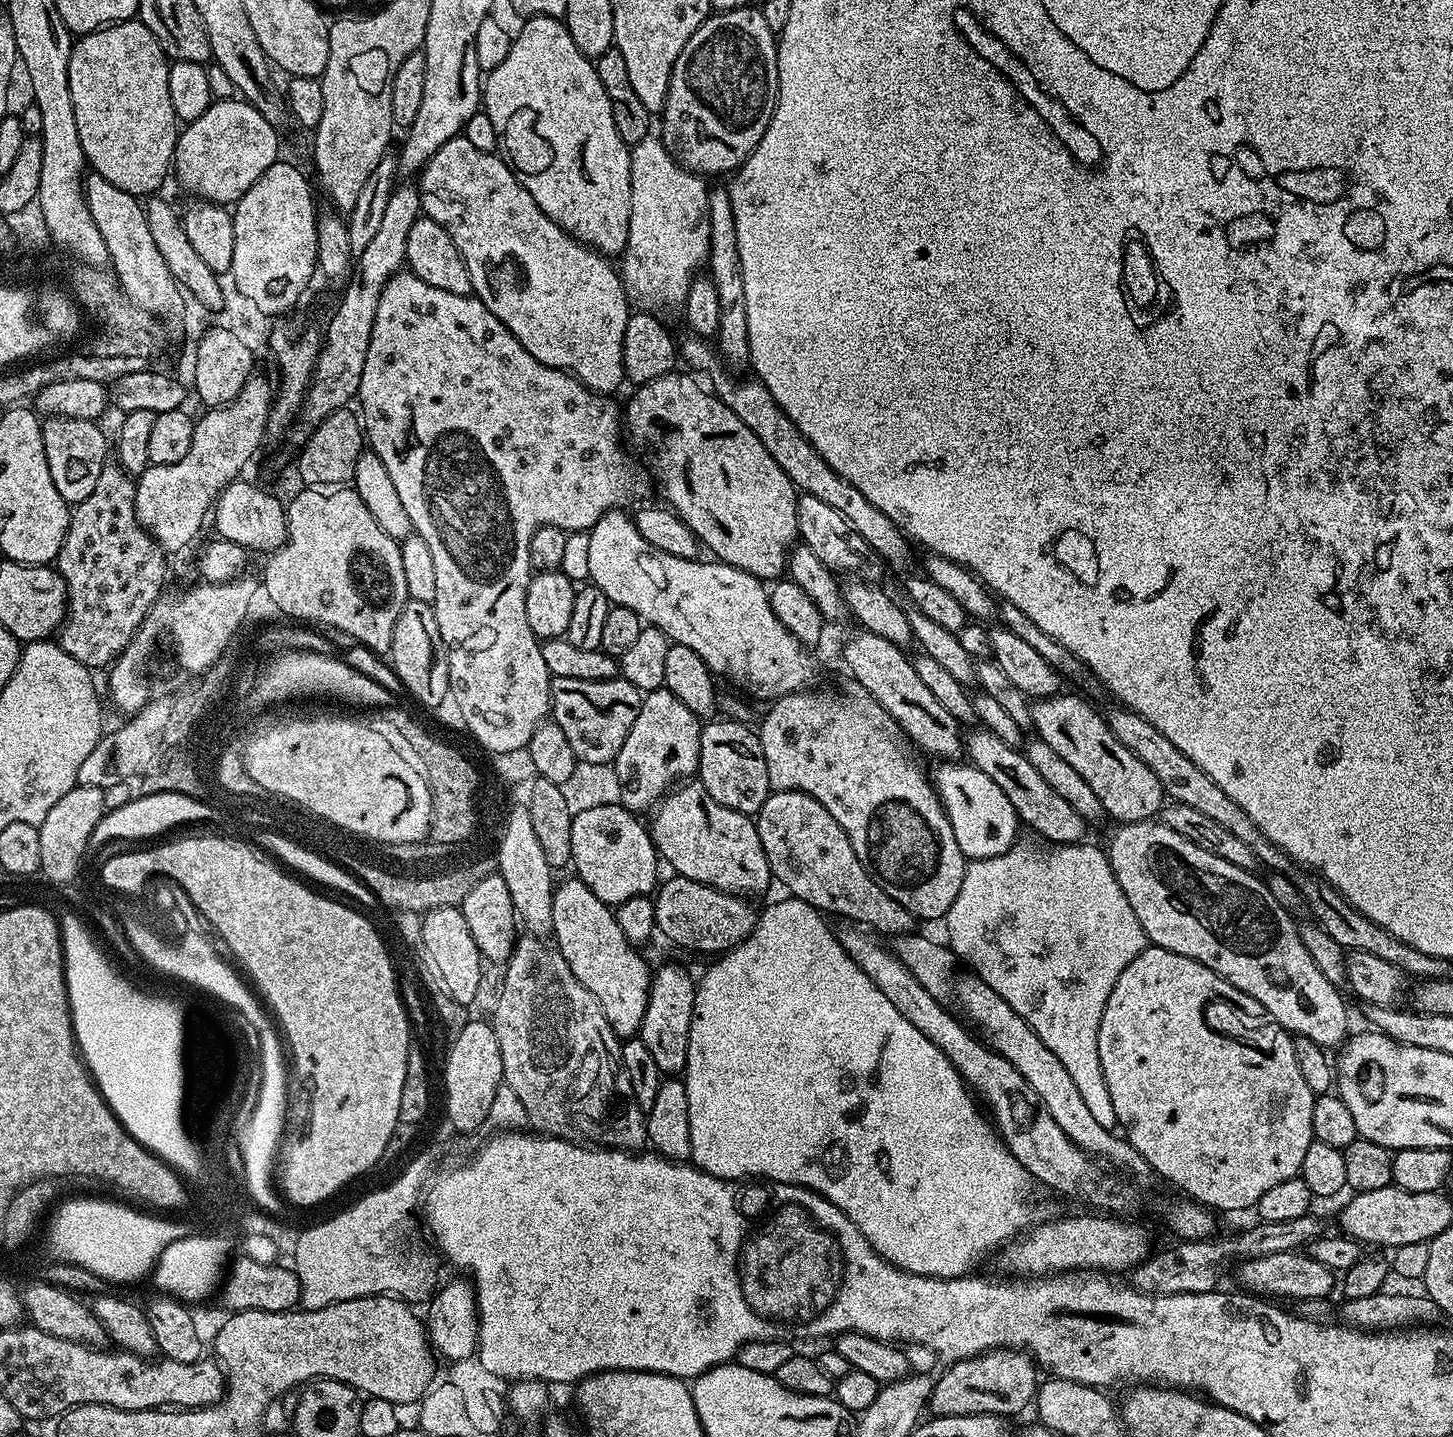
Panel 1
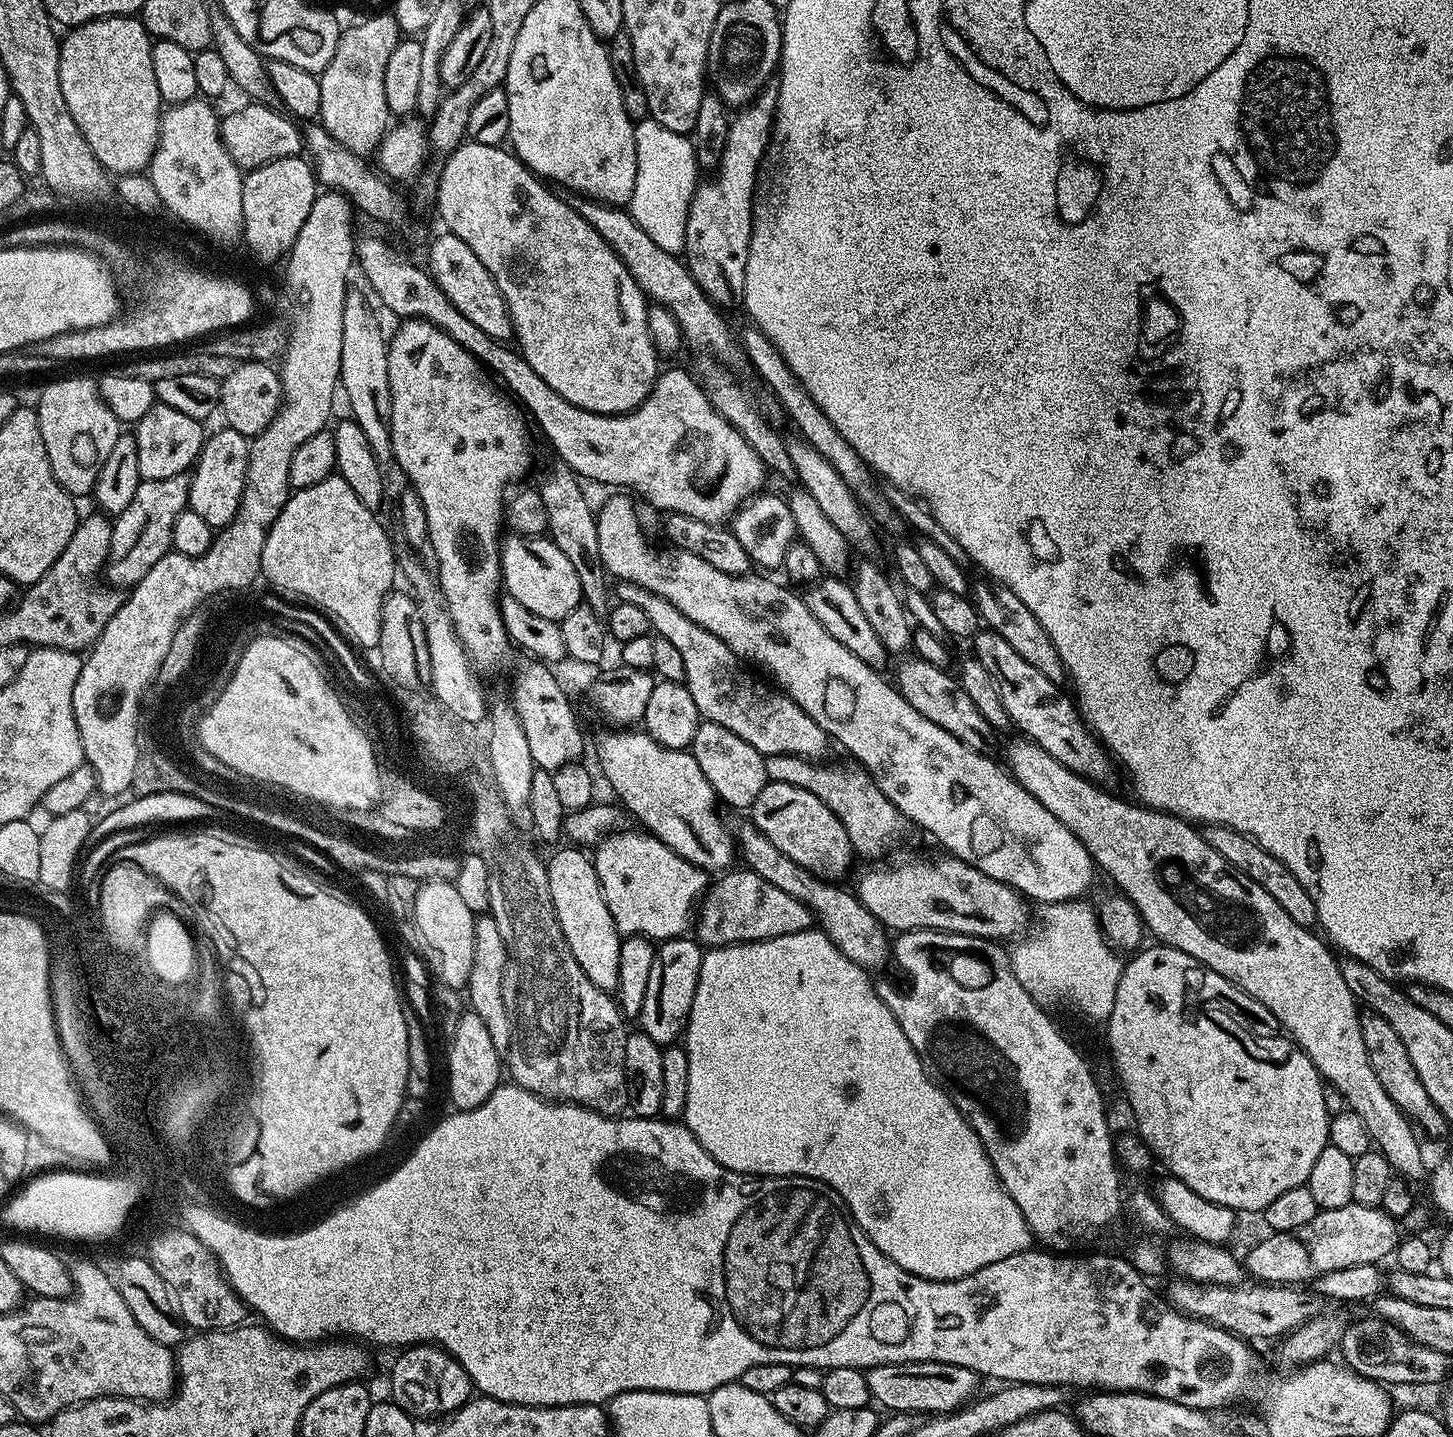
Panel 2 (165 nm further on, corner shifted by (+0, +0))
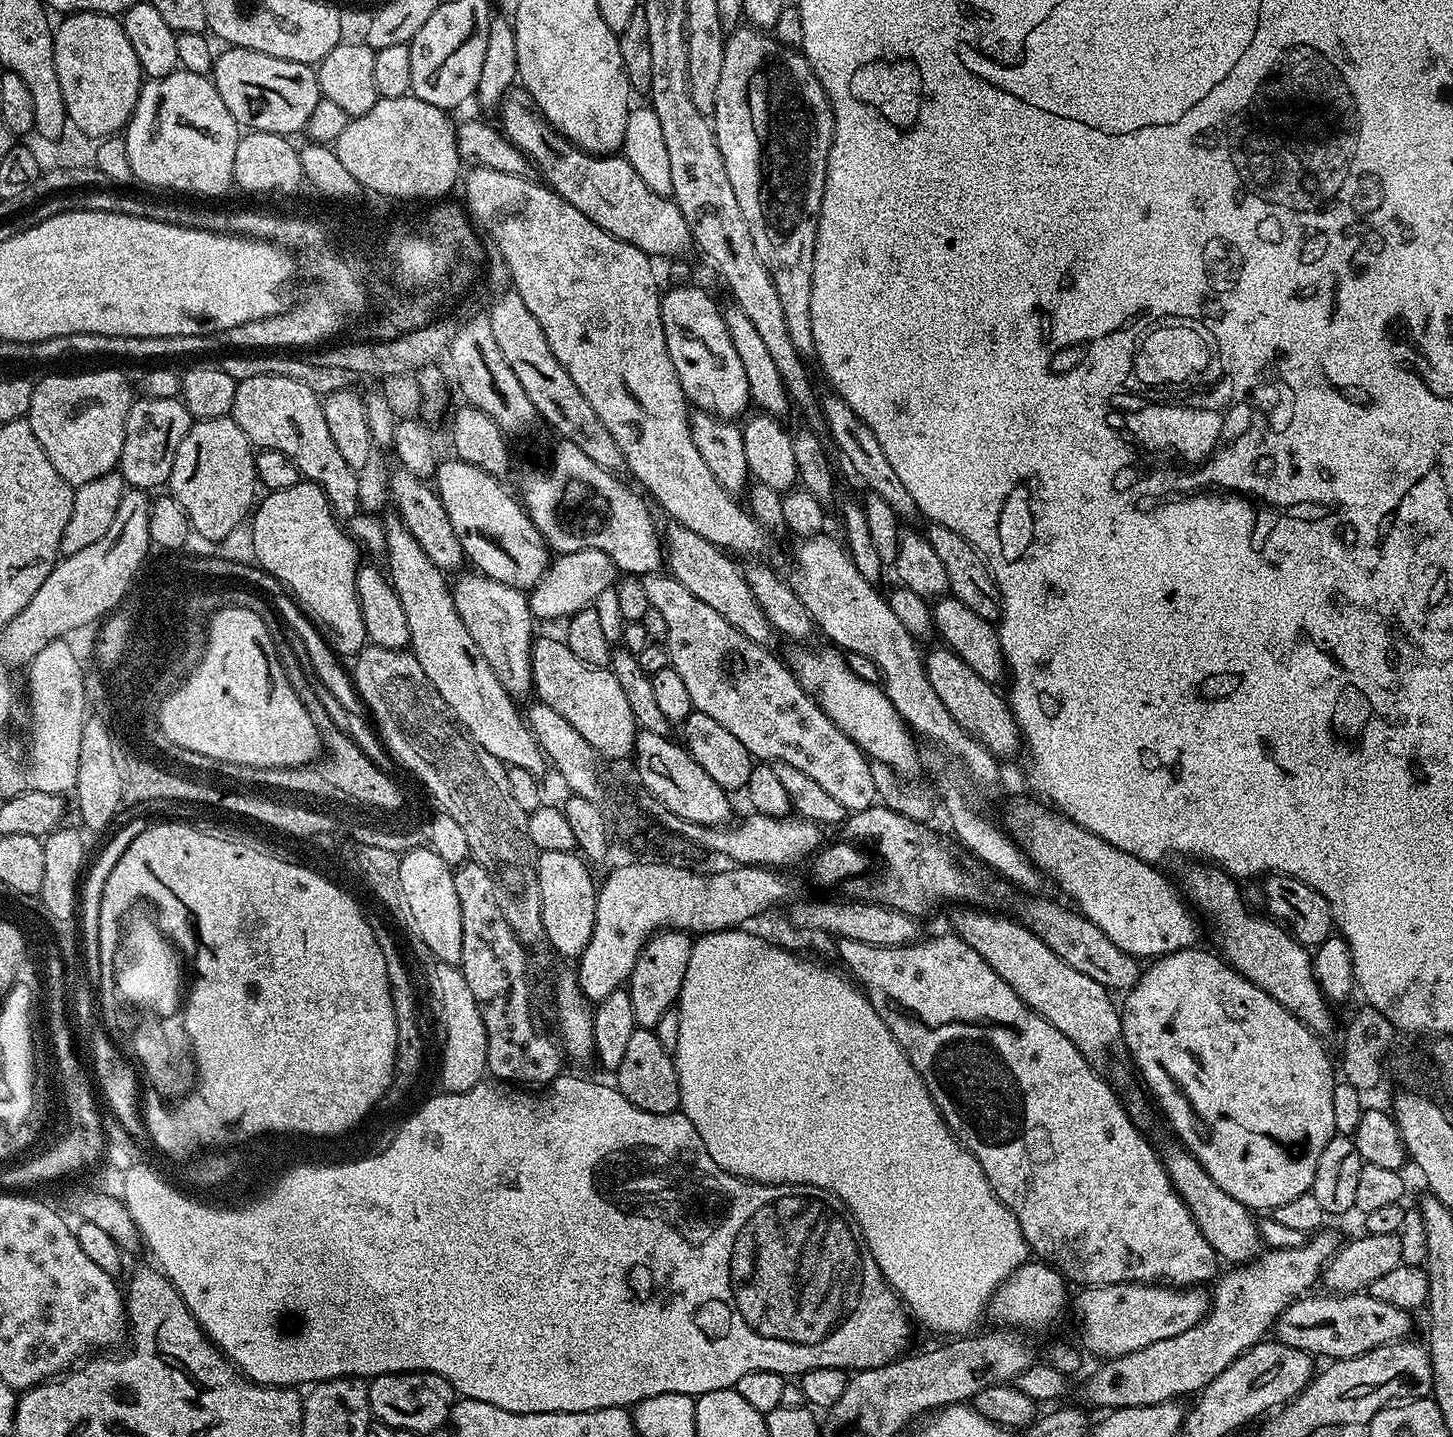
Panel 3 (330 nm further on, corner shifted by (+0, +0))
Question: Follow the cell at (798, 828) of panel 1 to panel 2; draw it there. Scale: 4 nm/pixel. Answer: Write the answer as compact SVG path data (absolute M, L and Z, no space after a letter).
M777 780L769 782L762 790L762 794L754 798L750 815L752 815L750 816L751 823L755 824L758 830L762 830L762 834L766 834L766 838L782 854L788 856L796 865L800 865L823 879L838 880L838 877L846 873L852 864L854 849L846 828L838 820L837 815L817 795L810 794L810 790L802 790L802 786L790 786L786 782Z

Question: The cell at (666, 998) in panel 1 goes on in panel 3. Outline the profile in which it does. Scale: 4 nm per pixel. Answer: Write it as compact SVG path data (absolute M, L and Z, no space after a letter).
M665 930L655 932L638 954L638 962L634 962L632 976L626 985L626 990L630 994L630 1002L634 1002L634 1018L637 1028L655 1030L658 1022L662 1022L662 1014L666 1014L666 1010L677 1007L682 982L686 978L686 966L690 966L693 943L693 937L689 933Z

